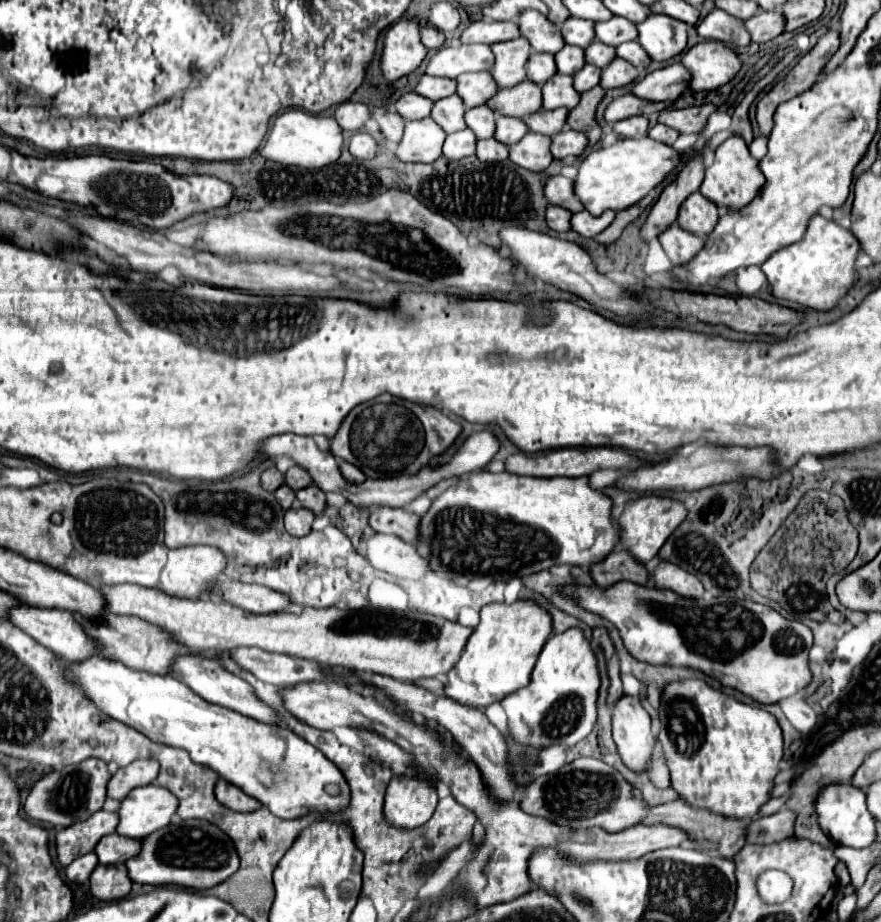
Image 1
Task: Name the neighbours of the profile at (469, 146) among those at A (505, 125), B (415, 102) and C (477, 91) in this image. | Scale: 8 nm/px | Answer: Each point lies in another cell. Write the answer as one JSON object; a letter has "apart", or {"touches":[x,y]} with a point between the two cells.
{"A":"apart","B":"apart","C":"apart"}

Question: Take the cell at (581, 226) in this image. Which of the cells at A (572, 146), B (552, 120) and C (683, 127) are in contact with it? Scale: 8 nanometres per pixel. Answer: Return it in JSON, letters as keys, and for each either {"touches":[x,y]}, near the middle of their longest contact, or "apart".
{"A":"apart","B":"apart","C":"apart"}

